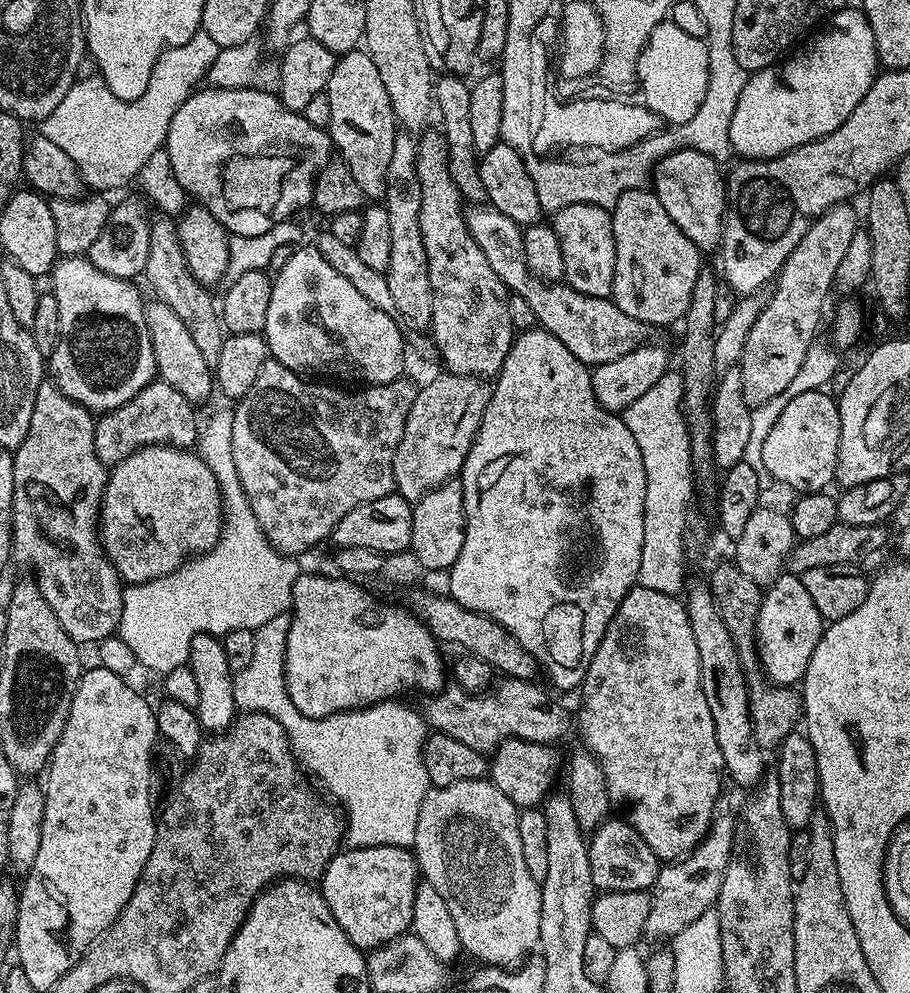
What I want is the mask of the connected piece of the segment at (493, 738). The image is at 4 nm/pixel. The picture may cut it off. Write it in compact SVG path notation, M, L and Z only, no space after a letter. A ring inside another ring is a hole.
M504 678L501 684L482 692L467 692L459 686L444 688L431 697L422 715L429 729L458 738L470 750L485 754L495 752L503 740L529 740L551 745L568 728L568 712L560 704L544 704L544 692L532 680Z

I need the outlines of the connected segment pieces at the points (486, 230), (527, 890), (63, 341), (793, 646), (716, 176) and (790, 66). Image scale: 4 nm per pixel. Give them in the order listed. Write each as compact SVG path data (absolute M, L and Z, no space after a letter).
M472 202L465 207L464 221L482 254L486 254L486 262L498 278L506 285L511 295L523 298L526 306L534 314L536 324L544 331L554 334L574 358L583 364L595 366L614 362L614 358L622 358L622 354L630 354L649 339L649 325L638 322L638 318L630 318L616 303L607 296L587 296L574 290L566 282L549 282L539 280L526 266L526 250L521 225L516 224L506 214L502 214L487 202Z
M488 778L454 782L445 788L429 787L426 798L422 798L422 810L418 810L418 830L414 830L412 848L419 871L426 883L446 898L461 949L484 966L519 965L540 943L541 884L530 878L522 859L519 817L516 804Z
M66 256L57 259L50 273L50 291L58 298L58 314L62 318L60 341L50 358L51 379L74 402L96 414L130 402L157 375L154 350L150 346L150 334L144 321L144 304L140 292L132 280L98 270L84 256Z
M781 574L774 583L767 585L756 615L755 645L761 669L767 679L776 686L799 685L825 627L826 621L818 614L818 606L814 606L799 576Z
M683 148L677 152L666 154L666 158L657 162L656 168L652 171L651 191L656 193L658 202L662 202L666 214L670 214L670 218L674 218L674 222L680 227L682 234L686 234L686 238L690 238L690 242L694 242L701 250L715 249L719 245L721 236L724 235L726 176L723 171L720 173L720 168L721 165L717 161L711 160L706 154L693 148Z
M855 6L833 12L830 23L832 28L826 29L805 52L800 52L797 56L789 55L779 66L763 68L762 71L749 75L742 94L738 94L734 118L730 118L730 142L737 157L745 160L769 160L803 144L821 140L826 134L838 130L838 126L842 126L842 122L850 118L854 106L862 102L866 90L870 90L878 75L874 30L870 30L870 22L863 11Z

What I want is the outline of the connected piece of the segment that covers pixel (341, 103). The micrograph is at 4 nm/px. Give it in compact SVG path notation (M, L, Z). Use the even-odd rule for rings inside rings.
M367 51L343 53L336 61L334 74L330 74L326 91L330 98L327 131L338 149L339 159L344 161L350 174L354 174L354 182L362 186L365 197L383 197L388 185L390 158L394 158L398 121L392 109L390 94L386 94L386 86L382 86L378 66L374 66Z

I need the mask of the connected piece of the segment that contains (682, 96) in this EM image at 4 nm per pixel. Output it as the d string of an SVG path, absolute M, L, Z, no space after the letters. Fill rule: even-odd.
M665 20L654 28L639 56L636 67L637 83L642 88L645 107L653 114L664 118L669 125L688 122L698 112L698 107L705 101L709 84L709 54L707 43L692 34L689 29L671 20Z

